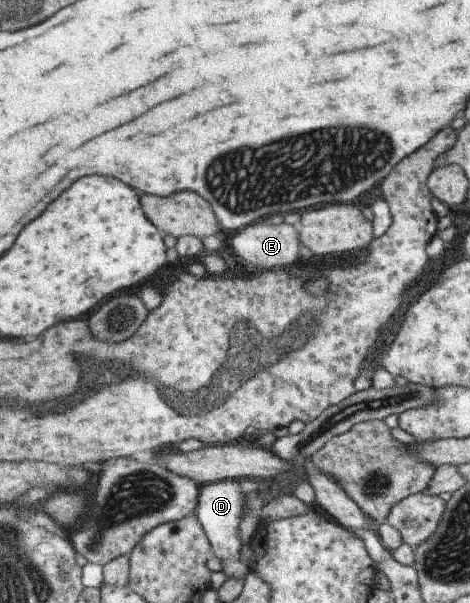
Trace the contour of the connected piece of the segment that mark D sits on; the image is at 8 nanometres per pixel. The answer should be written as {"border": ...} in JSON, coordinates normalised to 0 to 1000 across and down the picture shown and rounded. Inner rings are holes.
{"border":[[[515,796],[470,798],[451,801],[430,809],[430,823],[421,839],[421,861],[436,876],[438,887],[445,891],[451,904],[451,922],[464,922],[472,929],[472,950],[481,959],[519,959],[532,949],[532,939],[515,932],[515,909],[519,899],[511,892],[511,862],[519,859],[519,809],[515,809]]]}

